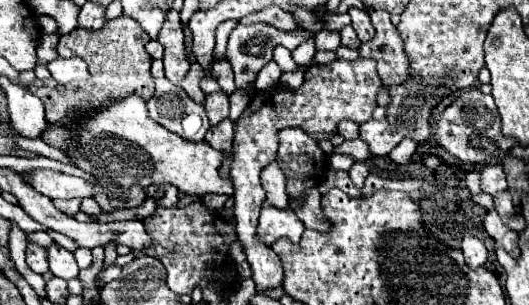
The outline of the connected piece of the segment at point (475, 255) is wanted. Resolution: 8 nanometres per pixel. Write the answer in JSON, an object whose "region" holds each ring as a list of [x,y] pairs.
{"region":[[[465,234],[461,250],[465,254],[465,264],[469,268],[479,268],[479,266],[483,266],[487,262],[487,248],[485,248],[485,244],[479,238],[471,236],[471,234]]]}

